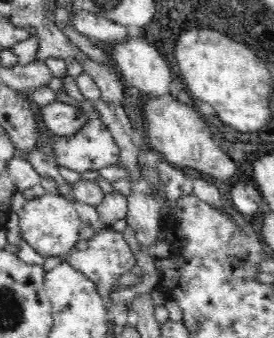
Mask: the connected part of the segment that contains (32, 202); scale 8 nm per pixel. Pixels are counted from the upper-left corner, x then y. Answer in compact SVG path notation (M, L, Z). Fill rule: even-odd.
M59 193L29 198L17 213L22 238L45 257L69 252L77 245L78 238L81 238L79 235L81 220L78 210L74 203Z

